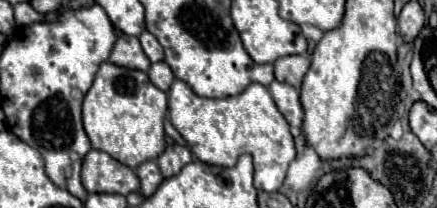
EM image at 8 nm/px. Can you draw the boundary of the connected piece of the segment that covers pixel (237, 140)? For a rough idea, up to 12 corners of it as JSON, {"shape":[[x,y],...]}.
{"shape":[[265,86],[201,98],[169,90],[169,120],[201,162],[251,154],[281,190],[295,144]]}

